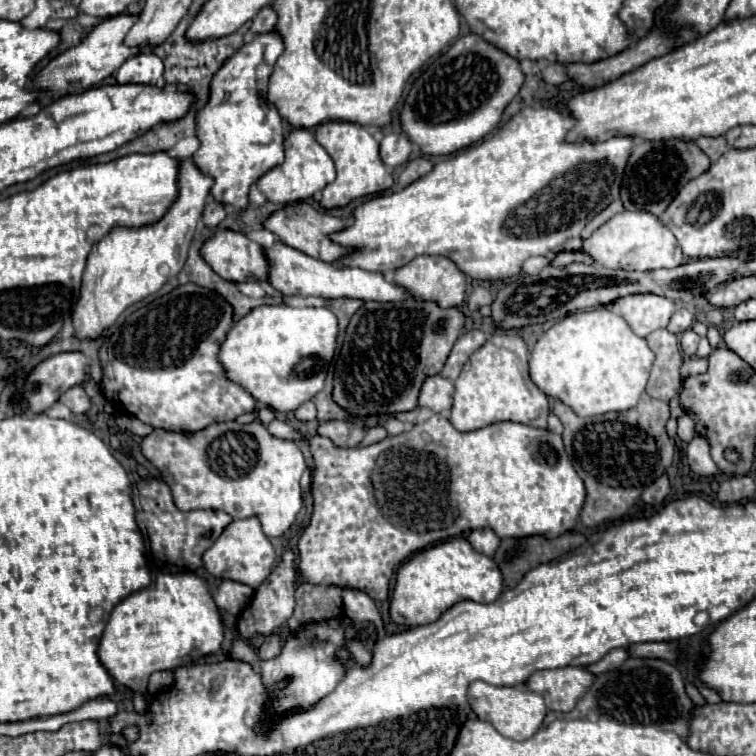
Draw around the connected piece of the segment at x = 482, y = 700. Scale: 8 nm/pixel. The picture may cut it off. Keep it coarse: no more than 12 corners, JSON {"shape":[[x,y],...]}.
{"shape":[[471,682],[479,720],[513,740],[531,738],[545,702],[521,686]]}

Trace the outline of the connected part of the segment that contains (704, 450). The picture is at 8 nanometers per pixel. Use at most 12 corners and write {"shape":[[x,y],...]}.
{"shape":[[707,438],[689,442],[687,458],[695,474],[713,476],[717,464],[711,458]]}

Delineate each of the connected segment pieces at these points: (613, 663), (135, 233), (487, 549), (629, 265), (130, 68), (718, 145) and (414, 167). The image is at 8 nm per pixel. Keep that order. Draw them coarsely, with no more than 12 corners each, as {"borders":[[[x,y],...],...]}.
{"borders":[[[623,648],[585,666],[593,674],[619,668],[629,654]],[[179,160],[179,196],[89,254],[75,338],[93,340],[187,260],[213,180]],[[491,528],[473,530],[469,542],[477,552],[493,556],[499,536]],[[625,210],[581,246],[621,270],[677,268],[673,232],[645,210]],[[151,50],[117,70],[119,84],[159,84],[163,62]],[[701,136],[697,146],[715,162],[729,150],[725,136]],[[415,158],[399,174],[399,186],[409,186],[429,174],[433,164]]]}

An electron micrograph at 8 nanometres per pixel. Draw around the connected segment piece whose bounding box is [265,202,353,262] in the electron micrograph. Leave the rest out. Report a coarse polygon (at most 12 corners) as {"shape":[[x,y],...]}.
{"shape":[[307,202],[287,204],[265,220],[283,244],[323,262],[353,248],[331,234],[341,218]]}

